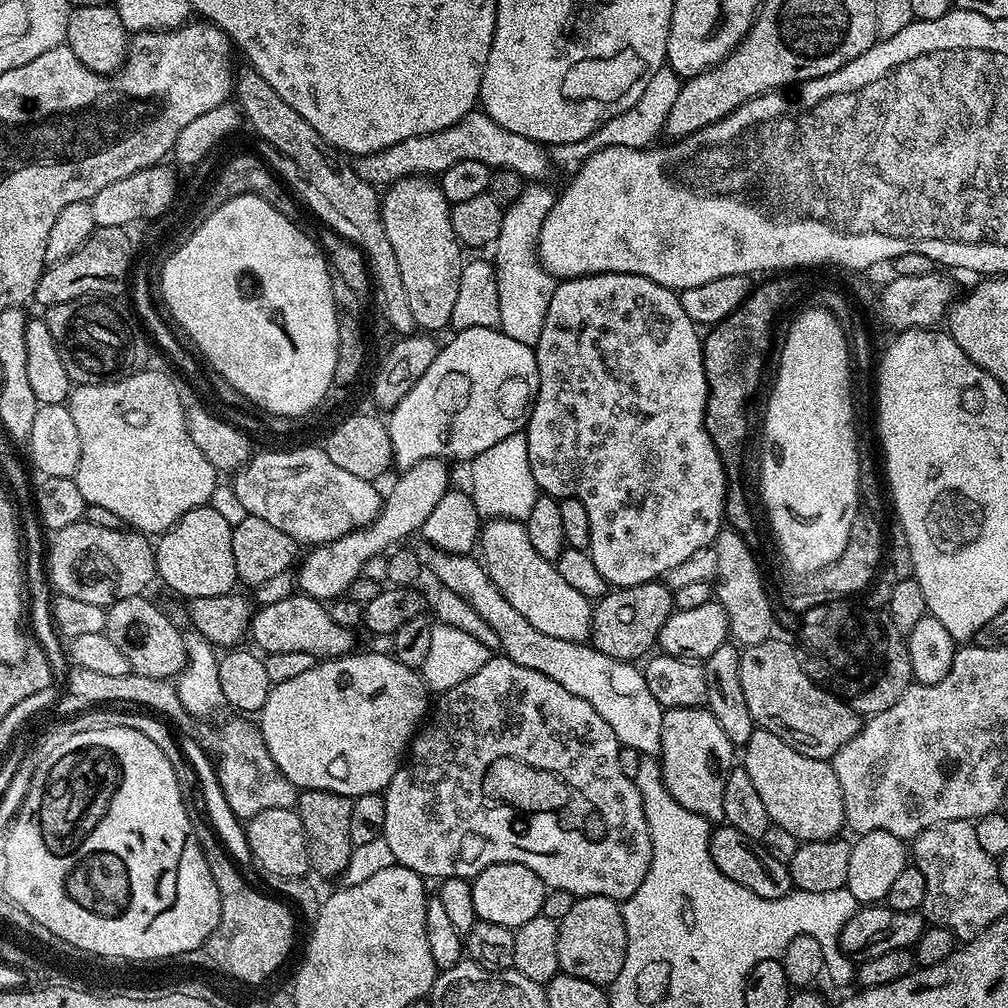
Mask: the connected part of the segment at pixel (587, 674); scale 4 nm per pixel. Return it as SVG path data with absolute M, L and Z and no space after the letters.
M428 550L428 553L423 553L422 560L427 571L436 576L440 584L445 584L454 594L470 602L477 614L492 627L494 634L498 634L499 651L503 655L518 662L518 666L530 666L530 670L538 670L546 674L546 678L554 678L558 686L570 690L570 694L578 694L582 702L590 702L590 706L606 718L606 726L614 730L623 747L638 750L648 758L659 753L664 709L660 707L658 698L650 694L644 673L635 663L610 658L588 642L550 638L550 634L542 634L542 630L530 626L530 622L526 622L526 618L506 602L502 590L494 586L487 568L475 555L459 556Z

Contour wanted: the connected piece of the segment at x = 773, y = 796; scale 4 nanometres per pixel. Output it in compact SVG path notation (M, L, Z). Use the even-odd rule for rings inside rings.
M758 727L750 734L750 742L742 746L742 752L742 766L750 774L773 825L796 836L800 842L830 840L841 835L840 828L845 827L842 786L838 786L838 774L834 774L829 761L806 758L794 746L782 742L778 734Z

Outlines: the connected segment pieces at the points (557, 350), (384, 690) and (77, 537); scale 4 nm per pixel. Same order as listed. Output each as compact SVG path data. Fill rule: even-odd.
M599 272L598 274L590 274L589 276L564 278L557 283L556 289L554 290L554 298L550 298L550 310L546 310L546 322L542 326L542 338L534 346L536 350L536 361L538 362L540 385L538 386L536 400L532 404L532 413L528 416L528 426L526 429L528 453L530 454L530 470L534 474L534 482L541 493L555 496L560 500L577 500L578 502L582 502L582 506L586 506L586 514L590 517L590 542L586 551L594 558L594 566L598 566L598 574L602 574L602 578L606 578L606 582L612 588L629 588L630 586L645 584L651 580L660 580L670 570L674 570L674 566L679 566L685 558L690 558L690 554L694 554L694 550L702 550L703 548L709 547L715 541L722 525L725 523L724 500L728 496L730 485L728 477L724 474L724 464L720 461L718 450L714 446L714 442L710 442L710 434L704 425L704 411L708 405L708 383L706 382L706 374L704 373L704 345L702 343L702 336L701 333L698 334L696 332L699 332L698 325L692 321L690 314L686 314L686 310L682 310L680 297L673 289L662 286L658 282L654 282L650 278L639 276L638 274Z
M384 651L385 653L358 652L346 656L321 659L313 668L304 671L303 674L297 674L296 677L289 678L286 682L274 684L266 698L266 702L260 707L258 727L262 738L266 742L266 750L270 750L270 758L274 758L274 766L278 766L278 770L282 770L282 774L286 774L286 778L298 790L326 790L349 798L370 794L371 792L383 793L389 782L394 778L394 774L400 768L406 753L409 751L412 737L416 735L426 713L429 711L430 692L425 687L424 679L417 669L402 666L402 662L398 662L395 656L387 651Z
M81 519L51 533L46 544L46 576L59 595L107 609L119 599L148 592L148 583L157 579L156 549L143 532L106 530Z

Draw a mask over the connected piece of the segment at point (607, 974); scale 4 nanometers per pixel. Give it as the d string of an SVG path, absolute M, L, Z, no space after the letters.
M581 896L558 923L560 971L574 978L586 978L586 982L611 986L626 962L628 939L621 905L609 896Z

